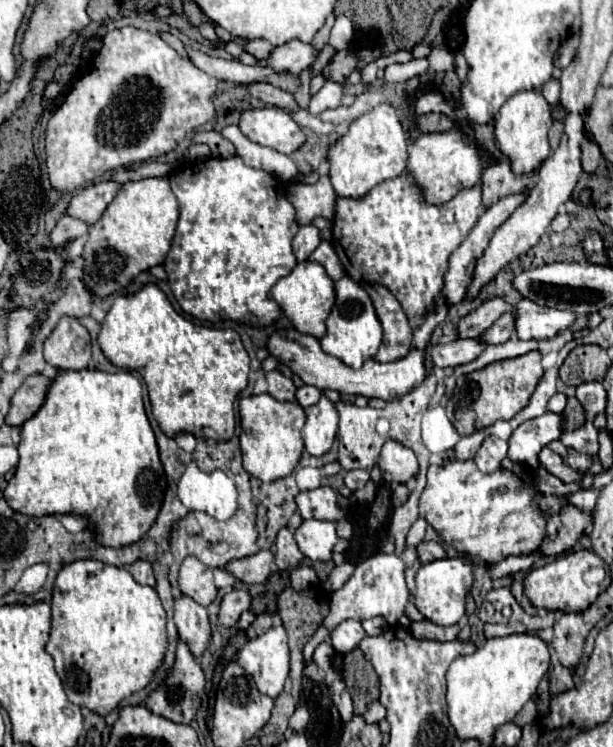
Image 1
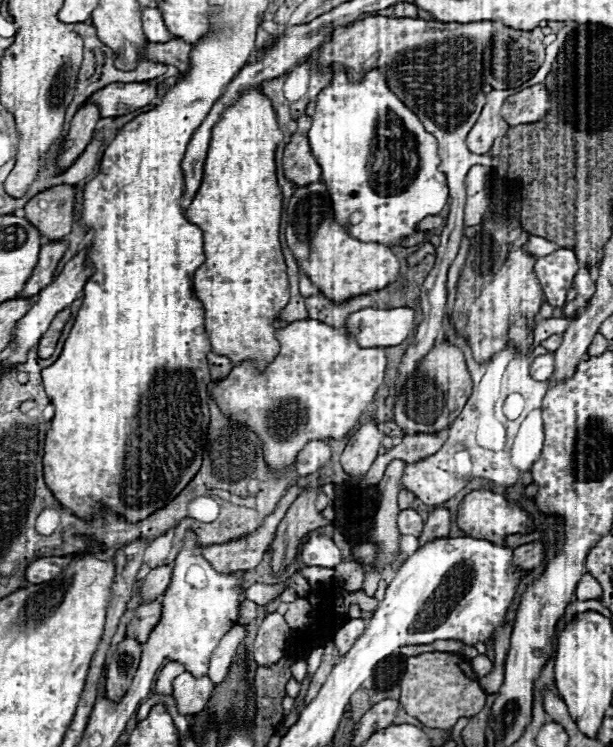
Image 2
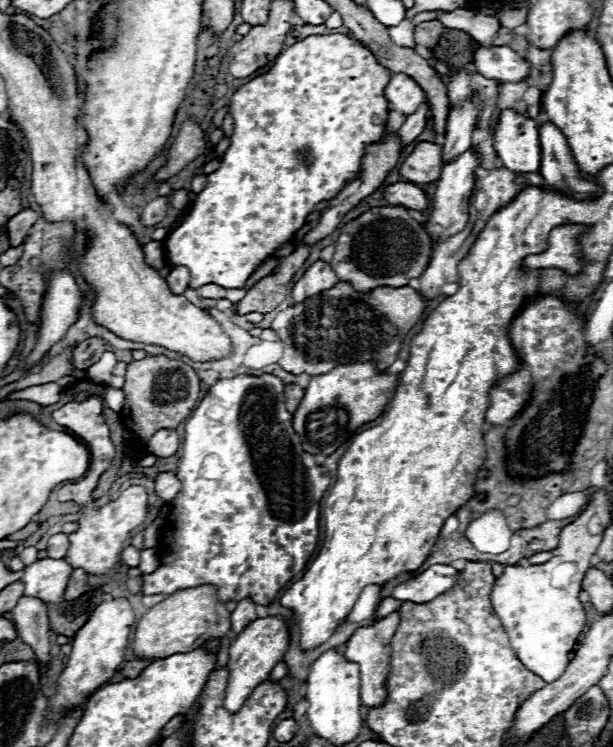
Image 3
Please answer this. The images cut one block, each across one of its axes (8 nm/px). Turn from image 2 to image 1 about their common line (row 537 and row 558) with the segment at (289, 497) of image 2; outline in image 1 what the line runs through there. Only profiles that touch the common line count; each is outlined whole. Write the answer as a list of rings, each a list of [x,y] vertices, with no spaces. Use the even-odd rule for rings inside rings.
[[[260,550],[254,556],[230,562],[226,570],[234,574],[238,580],[244,580],[246,584],[260,584],[266,582],[270,576],[270,568],[274,562],[274,554],[270,550]]]

